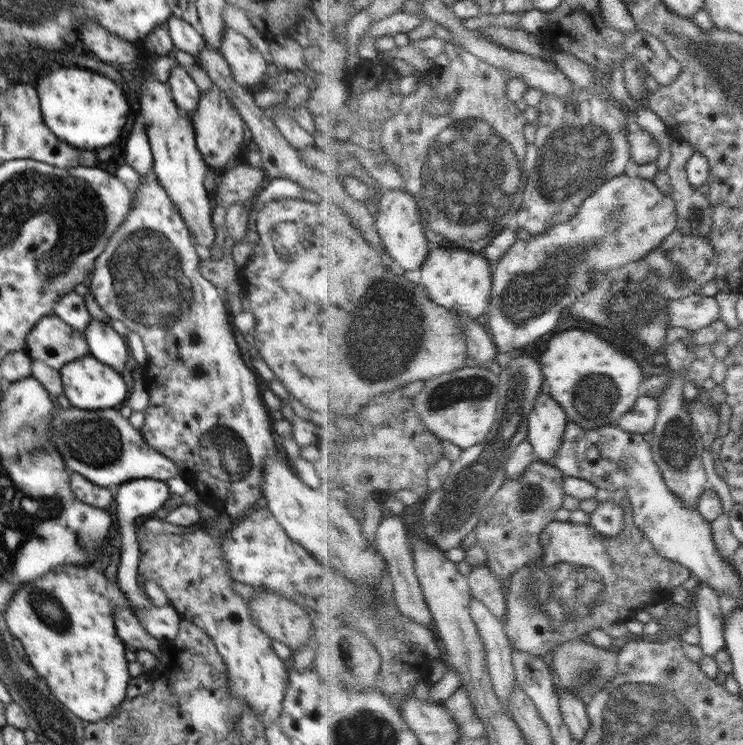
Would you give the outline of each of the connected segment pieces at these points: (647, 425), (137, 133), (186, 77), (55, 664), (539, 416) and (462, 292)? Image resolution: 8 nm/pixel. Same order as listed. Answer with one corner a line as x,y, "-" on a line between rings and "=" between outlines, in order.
642,394
637,405
618,424
628,432
648,434
656,428
659,412
659,398
=
139,122
134,123
125,147
125,163
142,176
153,170
153,152
146,129
=
182,64
174,66
167,81
174,102
185,113
191,115
198,106
202,90
=
65,564
20,588
4,612
9,631
22,643
28,663
43,678
54,697
85,724
104,721
127,700
126,689
131,678
129,661
125,657
125,642
116,632
113,614
117,606
125,606
134,613
129,603
119,582
110,580
105,571
99,572
93,566
=
546,382
530,417
528,439
538,457
557,465
569,421
566,409
551,395
551,388
=
433,245
422,272
422,283
438,304
484,320
484,312
493,304
494,271
484,253

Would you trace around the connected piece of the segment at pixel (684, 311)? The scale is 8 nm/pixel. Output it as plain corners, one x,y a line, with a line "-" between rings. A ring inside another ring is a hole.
696,293
671,301
671,321
674,328
687,328
692,332
712,326
722,316
722,308
715,296

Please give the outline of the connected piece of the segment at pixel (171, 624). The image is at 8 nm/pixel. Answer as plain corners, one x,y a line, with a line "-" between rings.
170,604
160,608
152,606
140,609
134,615
141,622
141,625
159,641
163,639
172,640
179,633
182,618

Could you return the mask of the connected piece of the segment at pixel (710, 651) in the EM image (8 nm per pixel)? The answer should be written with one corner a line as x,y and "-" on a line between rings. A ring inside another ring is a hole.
708,581
701,583
696,604
701,632
701,646
706,656
714,658
727,649
726,616
721,607
721,594

